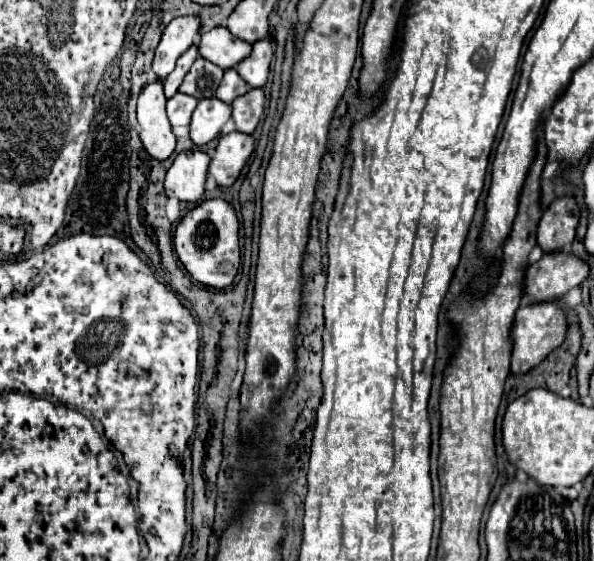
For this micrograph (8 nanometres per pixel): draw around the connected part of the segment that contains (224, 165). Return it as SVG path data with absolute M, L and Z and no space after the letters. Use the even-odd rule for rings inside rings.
M238 131L222 135L216 145L216 153L210 161L208 175L214 177L214 181L220 187L234 185L242 167L248 163L252 151L254 151L254 139L250 135L242 135Z

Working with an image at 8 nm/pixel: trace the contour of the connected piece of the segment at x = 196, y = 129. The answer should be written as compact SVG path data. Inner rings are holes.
M216 97L212 99L202 99L198 101L198 107L192 113L192 123L190 123L190 139L194 145L206 145L212 139L220 135L222 125L230 119L232 111L228 103L218 101Z

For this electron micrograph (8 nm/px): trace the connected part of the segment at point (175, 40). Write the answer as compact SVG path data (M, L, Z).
M180 17L174 19L174 23L170 23L164 29L162 41L156 47L156 57L152 63L152 71L160 81L164 81L166 75L170 75L170 71L176 65L176 59L192 45L194 35L200 33L198 27L200 27L198 17Z

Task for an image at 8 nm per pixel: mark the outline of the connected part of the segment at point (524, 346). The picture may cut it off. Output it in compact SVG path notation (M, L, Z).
M558 301L552 303L532 303L524 305L516 313L516 321L512 327L512 373L526 373L530 367L538 365L548 353L564 343L568 329L568 319L564 311L558 307Z

